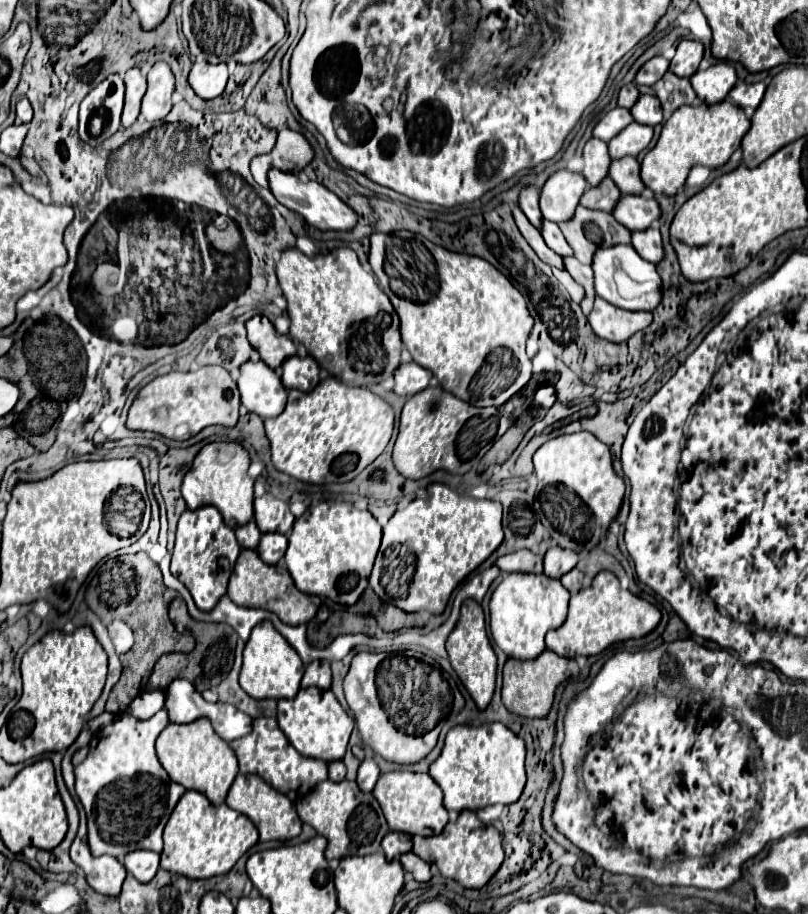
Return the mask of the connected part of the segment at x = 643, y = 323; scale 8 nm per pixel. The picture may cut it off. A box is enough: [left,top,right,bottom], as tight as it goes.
[587,297,651,343]

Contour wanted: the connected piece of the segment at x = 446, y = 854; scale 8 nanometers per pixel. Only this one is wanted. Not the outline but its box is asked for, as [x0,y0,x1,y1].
[412,810,503,889]

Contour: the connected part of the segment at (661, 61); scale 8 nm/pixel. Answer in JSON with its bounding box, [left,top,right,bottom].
[635,57,669,85]

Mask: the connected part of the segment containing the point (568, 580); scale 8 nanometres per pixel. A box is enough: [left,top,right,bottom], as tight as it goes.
[561,569,583,593]

